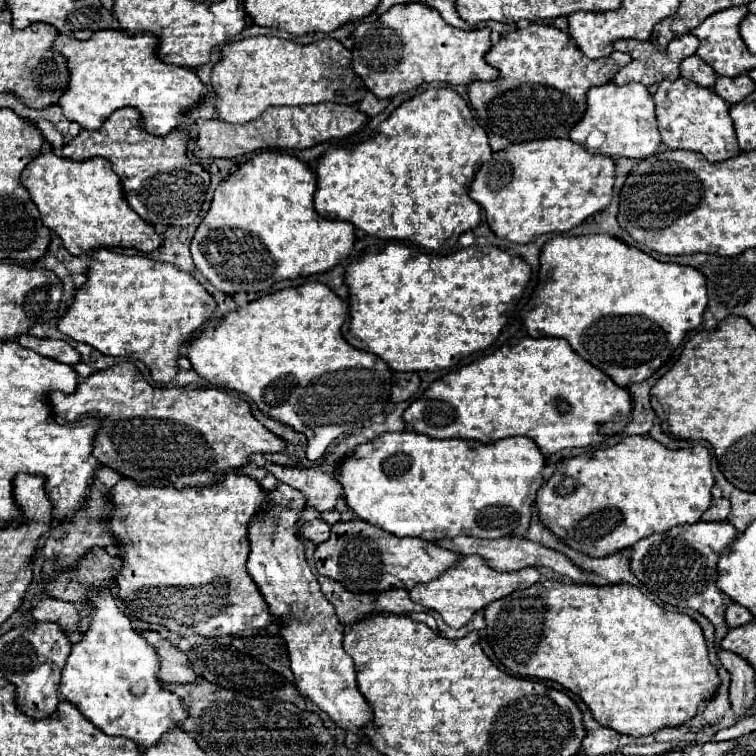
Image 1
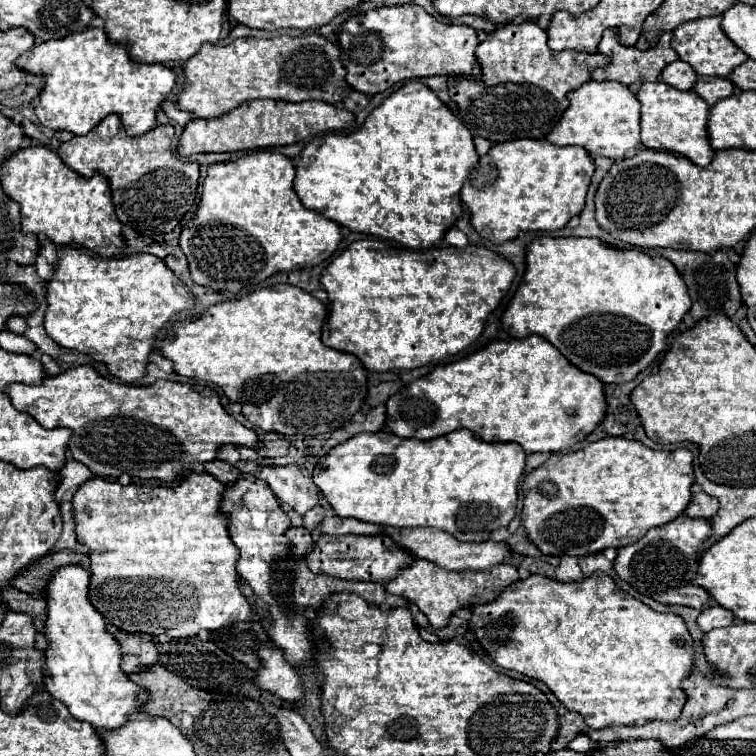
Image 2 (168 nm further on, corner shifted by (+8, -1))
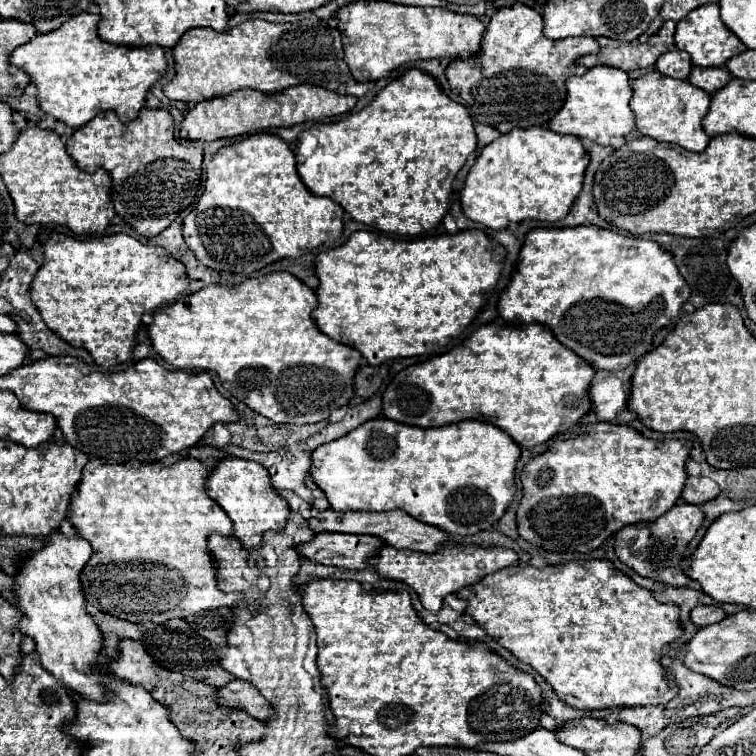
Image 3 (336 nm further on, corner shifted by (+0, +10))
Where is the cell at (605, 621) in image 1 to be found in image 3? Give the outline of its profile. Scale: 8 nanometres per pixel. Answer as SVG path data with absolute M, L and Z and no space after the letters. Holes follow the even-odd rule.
M573 560L543 568L527 565L517 562L477 584L461 588L455 596L467 602L465 614L517 660L537 670L551 684L557 698L569 706L597 710L665 704L675 698L679 690L671 686L671 678L659 662L661 648L683 634L675 604L659 604L649 590L637 586L607 560Z

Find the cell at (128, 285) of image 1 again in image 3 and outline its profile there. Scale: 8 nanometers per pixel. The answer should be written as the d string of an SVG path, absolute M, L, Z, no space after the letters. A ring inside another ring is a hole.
M53 232L43 242L43 254L43 266L39 266L29 286L33 304L37 306L43 322L51 332L55 332L73 348L85 348L93 356L95 364L105 368L127 362L135 346L135 332L145 316L149 316L163 304L177 300L179 294L189 286L189 278L179 260L175 260L167 250L151 244L141 244L129 234L73 236Z

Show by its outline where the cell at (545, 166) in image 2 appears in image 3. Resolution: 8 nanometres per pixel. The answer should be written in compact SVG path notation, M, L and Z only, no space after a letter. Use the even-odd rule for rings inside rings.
M541 126L525 128L525 130L511 130L507 134L501 134L497 140L493 140L481 150L475 164L467 172L465 186L459 196L463 214L469 220L479 222L493 230L501 230L509 222L521 222L525 218L541 220L541 222L557 222L569 214L573 200L577 198L583 186L587 164L589 164L589 154L583 148L581 140L575 136L555 134Z

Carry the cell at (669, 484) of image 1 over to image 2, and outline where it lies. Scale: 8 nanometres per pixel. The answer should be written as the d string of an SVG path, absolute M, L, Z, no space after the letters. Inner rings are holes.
M605 437L601 441L595 441L595 443L589 443L587 447L583 447L581 451L575 451L575 453L553 453L549 457L547 463L543 463L541 467L533 469L525 481L523 481L523 513L521 513L521 521L523 521L523 527L527 529L527 537L541 549L541 553L545 555L589 555L589 553L599 553L607 547L625 547L625 545L631 545L635 543L639 537L643 537L651 527L661 527L673 519L677 519L685 509L687 509L687 503L691 501L691 485L695 483L695 473L693 473L693 455L689 449L675 449L675 451L653 451L649 447L645 447L641 441L629 441L625 437Z

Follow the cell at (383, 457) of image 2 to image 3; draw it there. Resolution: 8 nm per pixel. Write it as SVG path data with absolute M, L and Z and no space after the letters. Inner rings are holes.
M379 416L367 420L345 436L315 448L311 454L311 476L337 512L399 508L415 520L453 536L471 536L499 522L505 508L511 504L517 490L515 466L519 456L521 448L507 436L507 432L483 420L461 420L439 428L419 428Z

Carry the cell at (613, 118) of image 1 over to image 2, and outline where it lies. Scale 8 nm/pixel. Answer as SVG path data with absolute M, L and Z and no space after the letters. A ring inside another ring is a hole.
M589 81L569 93L569 109L547 139L555 145L579 145L587 149L591 157L601 155L609 159L623 159L625 151L641 145L639 117L641 103L627 85L617 81Z

